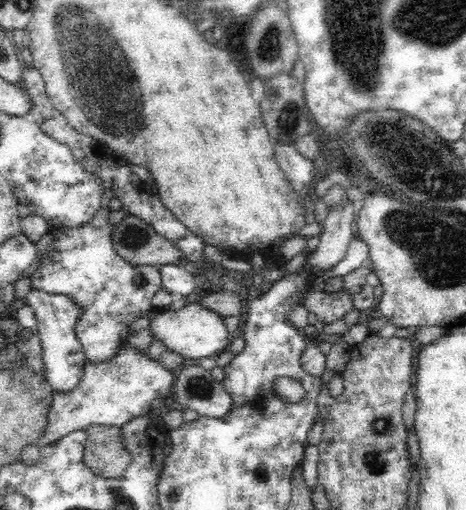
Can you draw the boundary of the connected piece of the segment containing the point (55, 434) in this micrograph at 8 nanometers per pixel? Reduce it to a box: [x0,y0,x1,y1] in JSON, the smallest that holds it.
[36,335,177,447]

